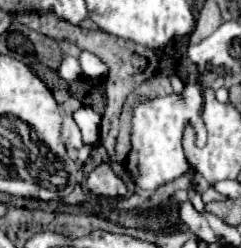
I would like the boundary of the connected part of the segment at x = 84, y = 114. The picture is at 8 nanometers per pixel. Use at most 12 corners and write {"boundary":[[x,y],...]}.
{"boundary":[[92,107],[72,113],[84,143],[98,143],[100,115]]}

